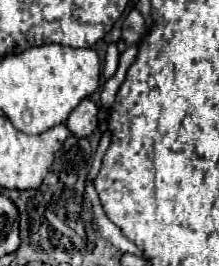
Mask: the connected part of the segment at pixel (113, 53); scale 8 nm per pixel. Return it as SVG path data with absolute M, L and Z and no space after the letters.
M110 43L106 59L104 59L104 71L102 71L104 79L110 79L116 73L116 69L118 69L118 57L120 57L120 53L118 53L117 44Z

